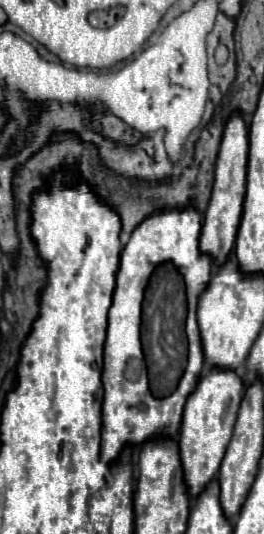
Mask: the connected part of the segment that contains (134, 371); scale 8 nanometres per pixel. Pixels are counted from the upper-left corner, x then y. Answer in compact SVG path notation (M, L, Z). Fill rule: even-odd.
M189 203L183 209L155 211L153 215L149 215L135 227L129 243L121 251L115 291L107 313L107 337L105 337L105 369L103 369L105 401L103 401L103 429L101 429L101 461L105 465L115 461L127 443L139 445L143 443L143 439L147 439L147 435L155 435L155 431L167 431L167 435L175 435L179 431L183 403L187 401L191 387L195 387L195 375L203 371L203 351L195 311L199 291L203 291L203 283L211 279L213 263L211 257L207 253L201 253L199 249L199 233L201 233L201 213L197 211L197 207ZM167 259L171 259L177 265L187 285L189 361L183 371L183 377L177 383L177 389L171 395L157 399L149 391L143 349L139 343L139 323L141 323L141 301L147 281L153 269Z

